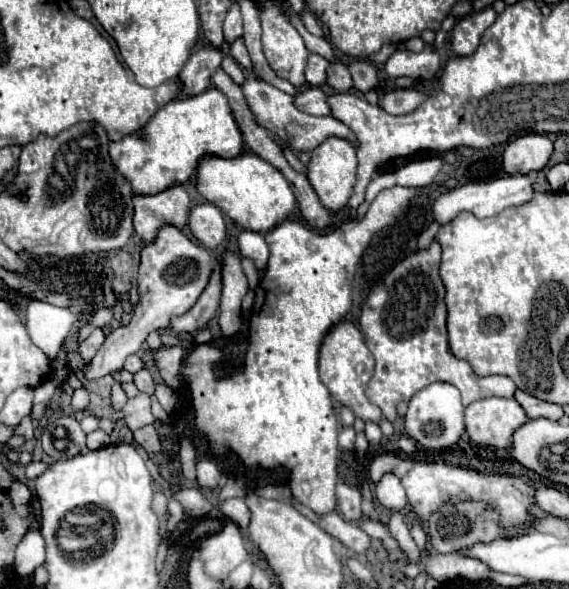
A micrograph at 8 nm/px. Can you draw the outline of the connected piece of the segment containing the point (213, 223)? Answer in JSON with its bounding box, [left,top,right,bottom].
[188,203,226,249]

